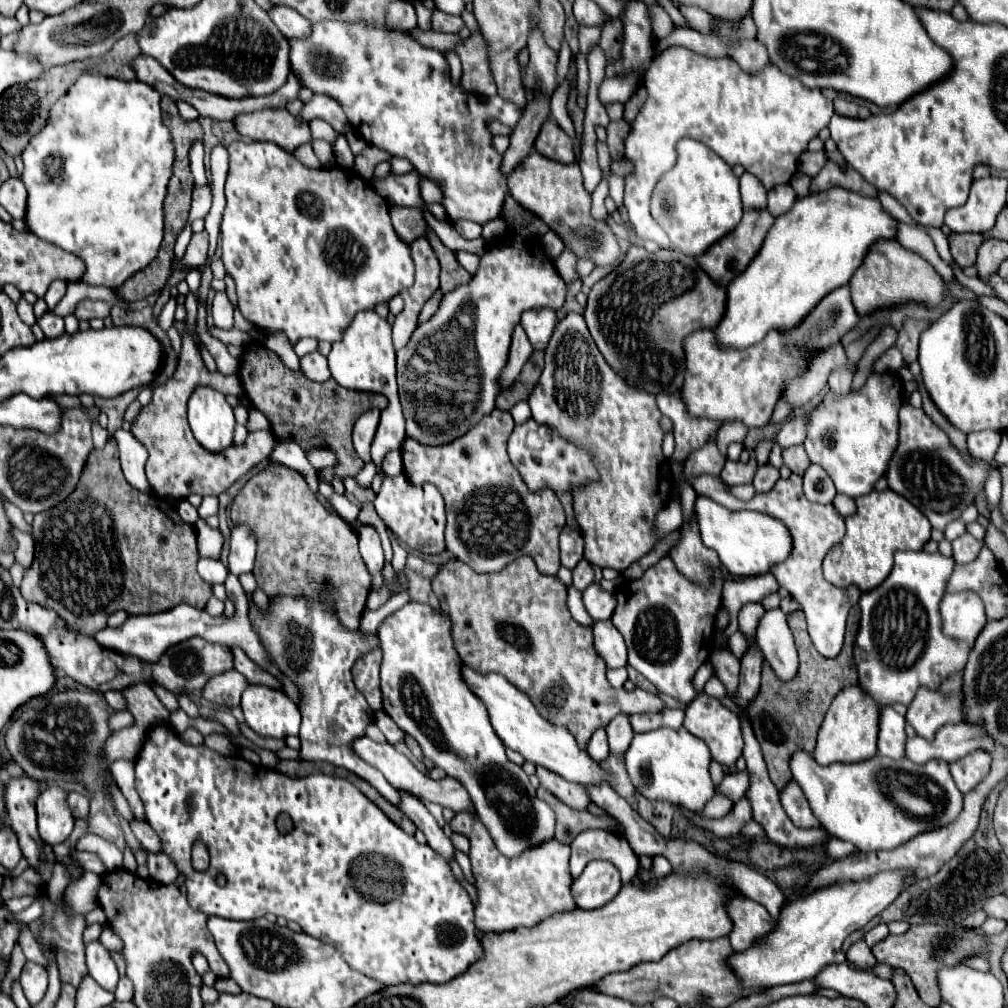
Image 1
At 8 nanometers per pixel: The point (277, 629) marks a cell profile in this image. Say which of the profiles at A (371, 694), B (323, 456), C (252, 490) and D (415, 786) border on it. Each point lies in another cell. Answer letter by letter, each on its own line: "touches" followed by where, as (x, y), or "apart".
A: touches (354, 680)
B: apart
C: touches (316, 596)
D: touches (370, 764)

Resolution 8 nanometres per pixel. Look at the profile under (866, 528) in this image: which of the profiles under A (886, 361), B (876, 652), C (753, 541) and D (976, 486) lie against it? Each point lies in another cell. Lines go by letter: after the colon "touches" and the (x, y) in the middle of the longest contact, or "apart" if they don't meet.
A: apart
B: touches (892, 567)
C: apart
D: touches (912, 505)

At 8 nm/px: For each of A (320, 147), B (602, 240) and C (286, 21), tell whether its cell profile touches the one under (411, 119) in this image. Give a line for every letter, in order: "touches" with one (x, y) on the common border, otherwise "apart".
A: apart
B: touches (507, 185)
C: touches (304, 36)

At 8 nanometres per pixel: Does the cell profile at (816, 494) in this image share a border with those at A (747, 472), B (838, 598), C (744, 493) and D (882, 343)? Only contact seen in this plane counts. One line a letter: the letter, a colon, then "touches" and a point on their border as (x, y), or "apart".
A: apart
B: touches (810, 499)
C: apart
D: apart

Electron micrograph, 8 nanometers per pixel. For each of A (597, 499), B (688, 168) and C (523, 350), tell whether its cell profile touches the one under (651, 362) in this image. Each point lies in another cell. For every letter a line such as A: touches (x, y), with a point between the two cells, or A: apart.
A: touches (610, 365)
B: touches (681, 252)
C: apart

